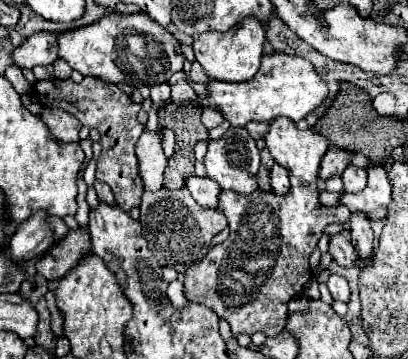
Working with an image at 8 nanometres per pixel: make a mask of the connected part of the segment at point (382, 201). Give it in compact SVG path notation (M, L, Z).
M383 166L369 168L367 186L357 194L343 194L339 204L347 206L353 214L363 212L369 220L383 220L391 202L391 184Z

